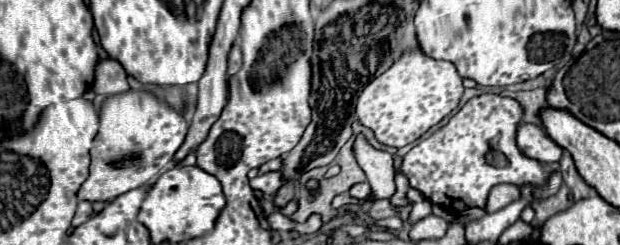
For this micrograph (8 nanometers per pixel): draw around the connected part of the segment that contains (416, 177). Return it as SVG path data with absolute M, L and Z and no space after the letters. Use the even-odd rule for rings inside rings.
M497 94L475 96L441 130L405 154L401 172L409 178L411 188L451 214L461 214L467 208L487 208L487 196L495 184L545 186L551 168L527 158L515 144L519 120L521 106L513 98ZM499 140L503 140L503 144L499 144Z

